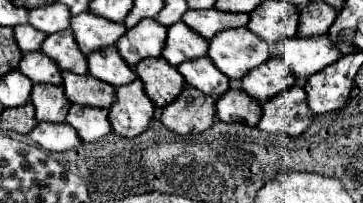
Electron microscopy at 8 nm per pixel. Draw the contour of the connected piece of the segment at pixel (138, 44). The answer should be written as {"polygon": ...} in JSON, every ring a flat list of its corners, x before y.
{"polygon":[[152,18,142,20,138,26,130,28,116,44,120,56,126,60,128,66,136,66,144,58,158,58,162,56,164,40,168,28,158,24]]}

